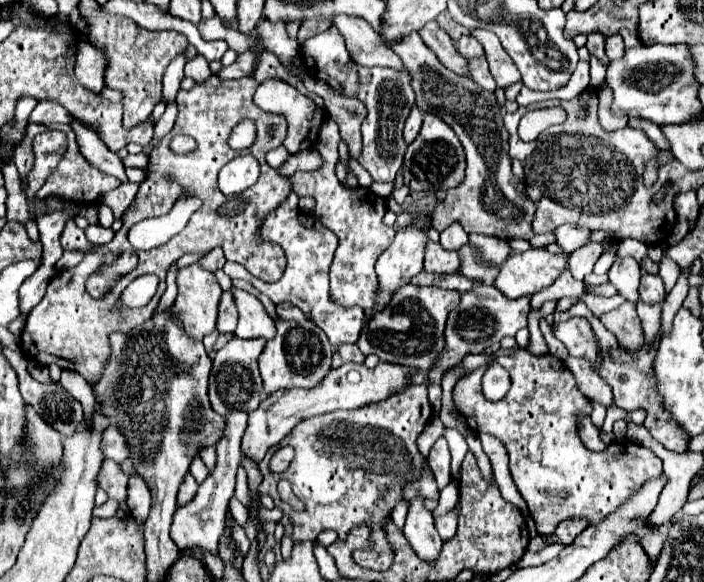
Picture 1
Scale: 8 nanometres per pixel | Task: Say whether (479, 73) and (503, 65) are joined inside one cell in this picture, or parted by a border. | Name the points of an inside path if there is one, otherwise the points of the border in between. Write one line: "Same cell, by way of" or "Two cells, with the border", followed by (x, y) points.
Two cells, with the border (486, 57), (486, 59), (488, 59), (488, 71), (490, 71), (490, 73), (493, 75), (493, 78), (496, 82), (496, 87)

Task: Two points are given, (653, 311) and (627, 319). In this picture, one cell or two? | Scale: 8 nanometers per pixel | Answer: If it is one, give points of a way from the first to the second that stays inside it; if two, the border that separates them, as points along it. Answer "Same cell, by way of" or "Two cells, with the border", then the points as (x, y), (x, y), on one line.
Two cells, with the border (636, 305), (636, 311), (644, 332), (644, 345)

